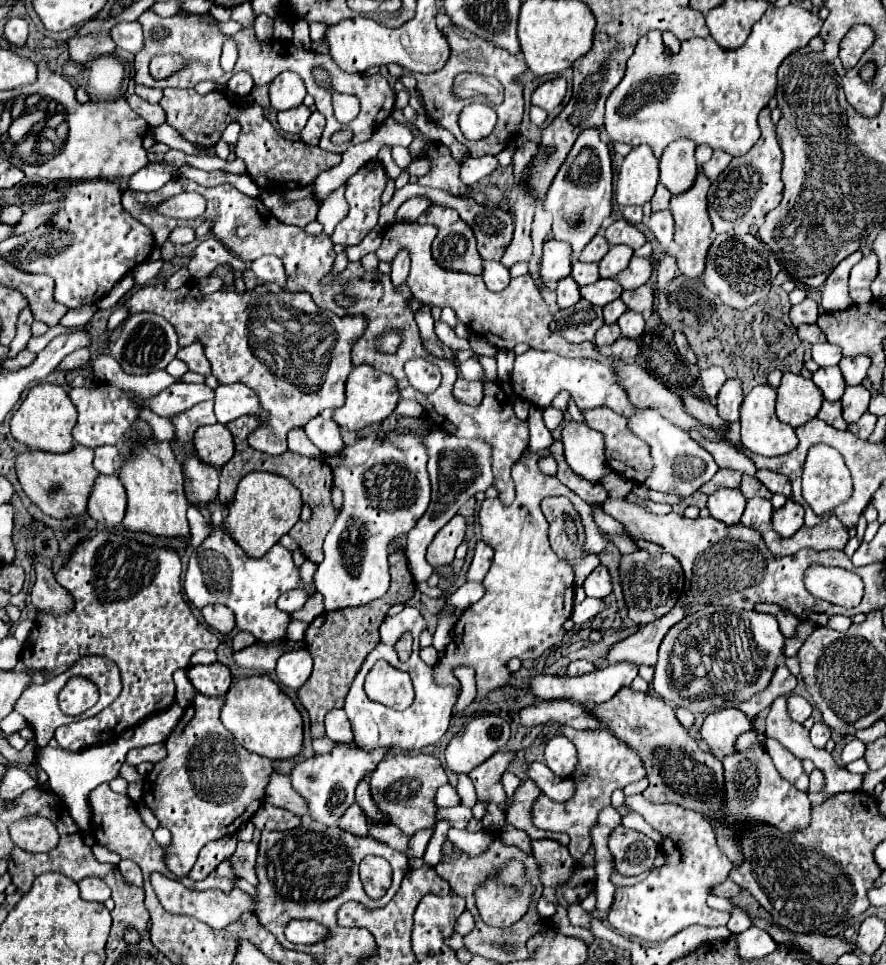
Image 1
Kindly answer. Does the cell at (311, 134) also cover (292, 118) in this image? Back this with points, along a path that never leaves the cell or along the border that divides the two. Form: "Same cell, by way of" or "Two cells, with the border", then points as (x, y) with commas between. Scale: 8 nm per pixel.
Two cells, with the border (298, 136), (302, 132), (302, 129), (304, 129), (304, 127), (306, 126), (306, 123), (308, 122), (311, 113)

